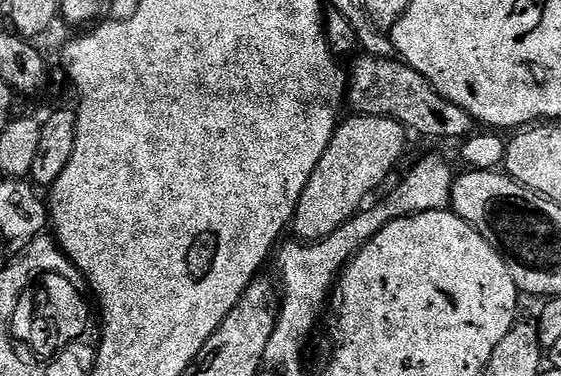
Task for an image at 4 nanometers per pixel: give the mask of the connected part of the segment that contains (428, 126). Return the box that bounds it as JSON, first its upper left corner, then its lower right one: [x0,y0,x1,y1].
[346,55,475,139]

